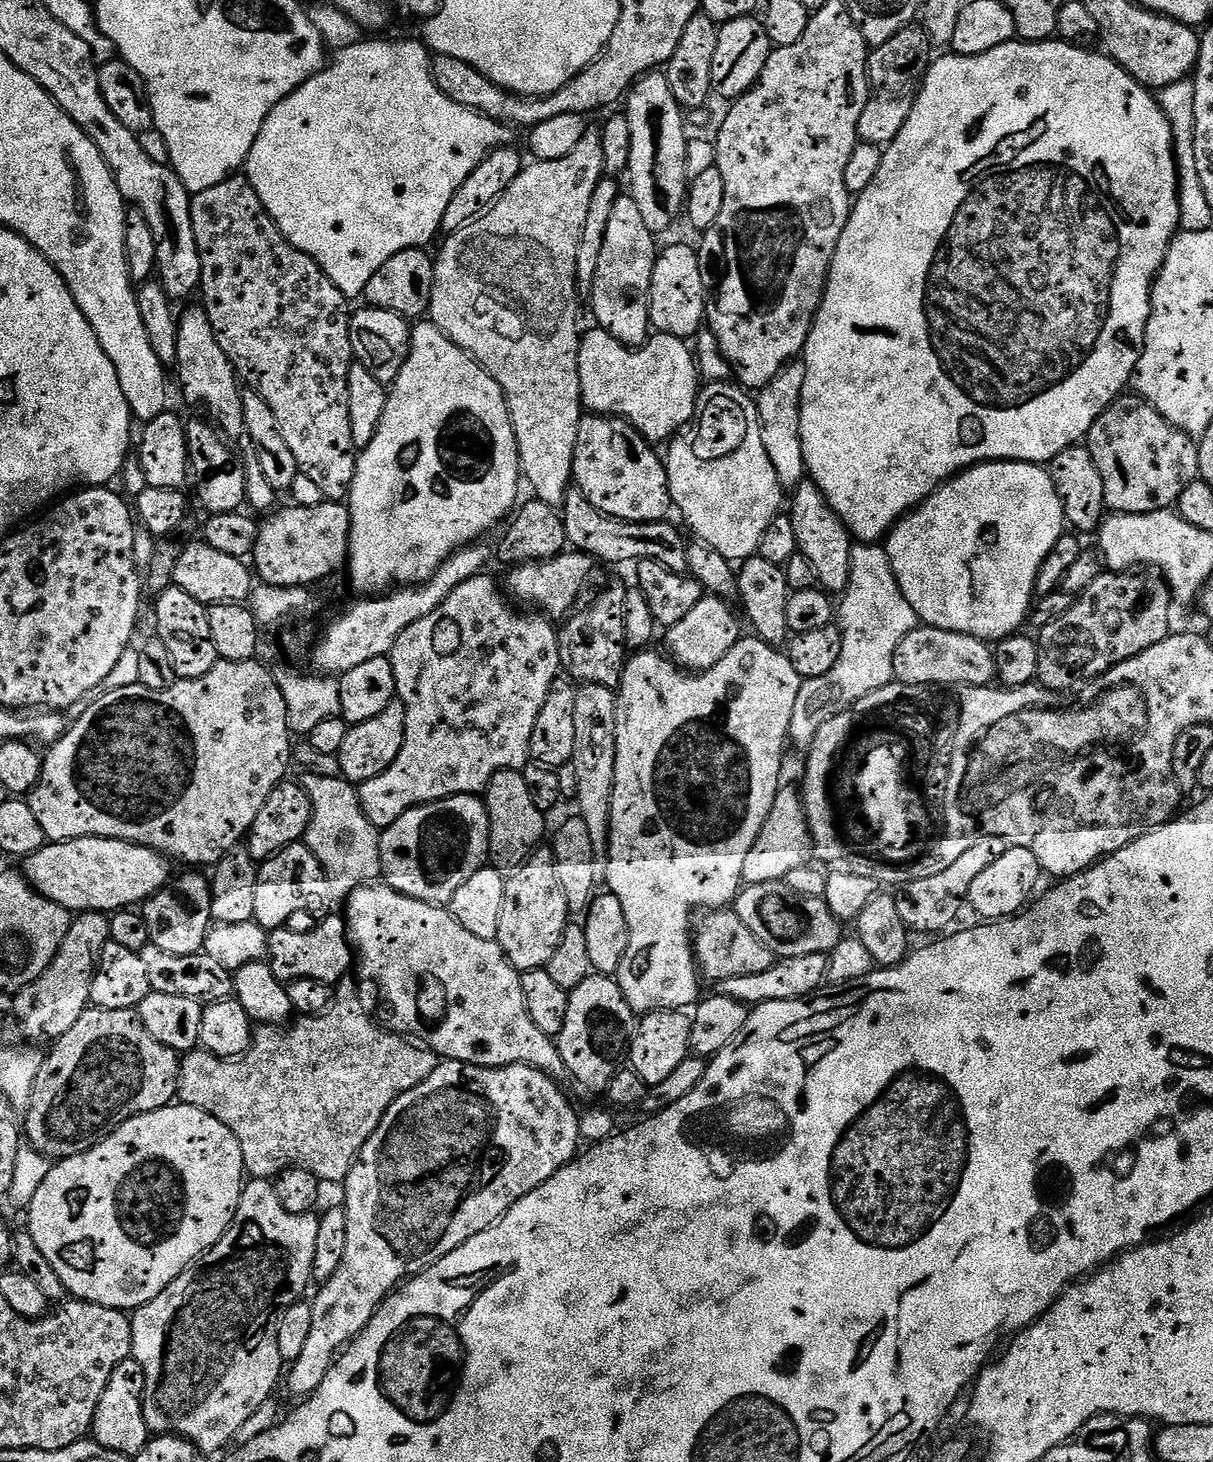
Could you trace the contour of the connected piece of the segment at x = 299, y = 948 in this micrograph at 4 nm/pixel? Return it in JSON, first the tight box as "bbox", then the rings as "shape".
{"bbox":[266,914,354,986],"shape":[[[340,914],[318,921],[305,932],[295,932],[292,926],[271,929],[268,932],[266,956],[272,965],[274,978],[278,978],[285,986],[306,978],[335,986],[354,968],[354,949],[348,938],[348,922]]]}

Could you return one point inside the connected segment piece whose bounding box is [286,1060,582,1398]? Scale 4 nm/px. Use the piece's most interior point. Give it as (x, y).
(450, 1158)

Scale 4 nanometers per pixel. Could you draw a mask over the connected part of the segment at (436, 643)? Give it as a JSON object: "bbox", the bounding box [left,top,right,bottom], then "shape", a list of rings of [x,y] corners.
{"bbox":[359,574,562,830],"shape":[[[481,574],[462,582],[462,586],[458,586],[458,590],[454,590],[450,594],[450,598],[446,598],[446,602],[442,602],[442,606],[438,606],[438,610],[418,618],[418,622],[414,622],[410,626],[406,626],[406,630],[402,630],[398,642],[394,642],[390,659],[396,679],[396,695],[404,703],[406,710],[406,734],[402,742],[402,750],[398,750],[398,758],[394,758],[391,766],[382,774],[378,774],[378,778],[370,778],[365,784],[359,785],[360,805],[366,818],[370,818],[372,825],[383,830],[389,828],[394,822],[398,822],[398,818],[402,818],[402,814],[406,814],[406,810],[417,808],[420,804],[445,800],[451,796],[471,796],[483,793],[484,789],[488,787],[490,778],[494,778],[496,772],[507,768],[522,770],[530,763],[530,734],[534,734],[534,722],[538,718],[538,714],[542,714],[542,706],[546,706],[546,694],[550,694],[550,686],[562,672],[560,637],[557,625],[552,624],[555,623],[543,614],[517,610],[510,603],[509,597],[502,591],[501,585],[499,588],[488,577],[488,574]]]}

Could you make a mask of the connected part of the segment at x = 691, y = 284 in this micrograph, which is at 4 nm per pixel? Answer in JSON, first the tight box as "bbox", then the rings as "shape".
{"bbox":[648,244,706,342],"shape":[[[672,244],[669,248],[661,247],[656,257],[656,265],[654,266],[654,278],[650,286],[650,298],[648,299],[648,323],[656,332],[662,334],[670,334],[674,338],[688,342],[693,339],[705,327],[706,324],[706,288],[704,292],[704,272],[700,269],[700,256],[688,244]]]}

